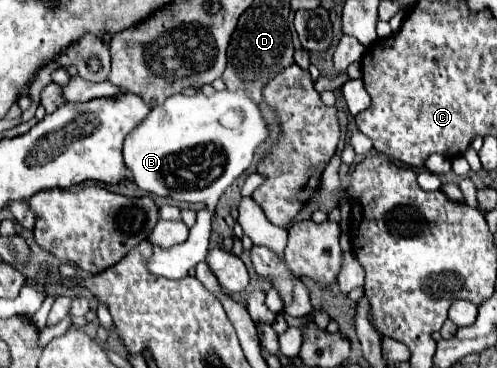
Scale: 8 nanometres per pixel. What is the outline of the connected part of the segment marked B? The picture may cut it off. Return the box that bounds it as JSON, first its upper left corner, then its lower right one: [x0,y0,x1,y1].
[122,89,268,209]

